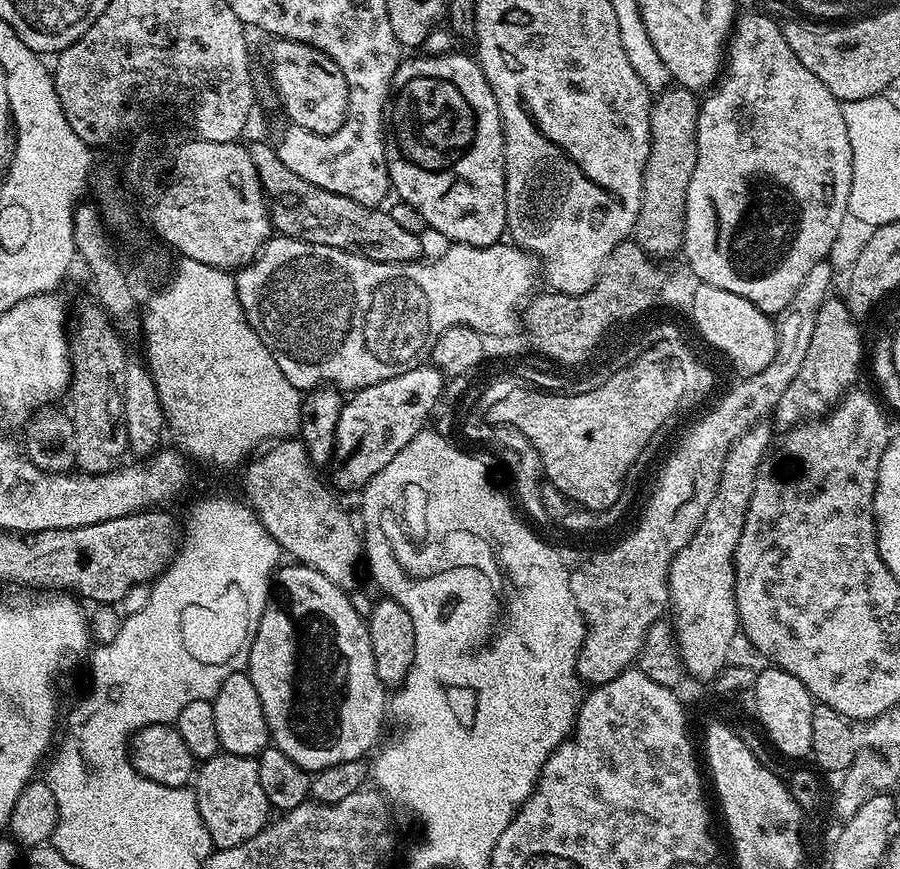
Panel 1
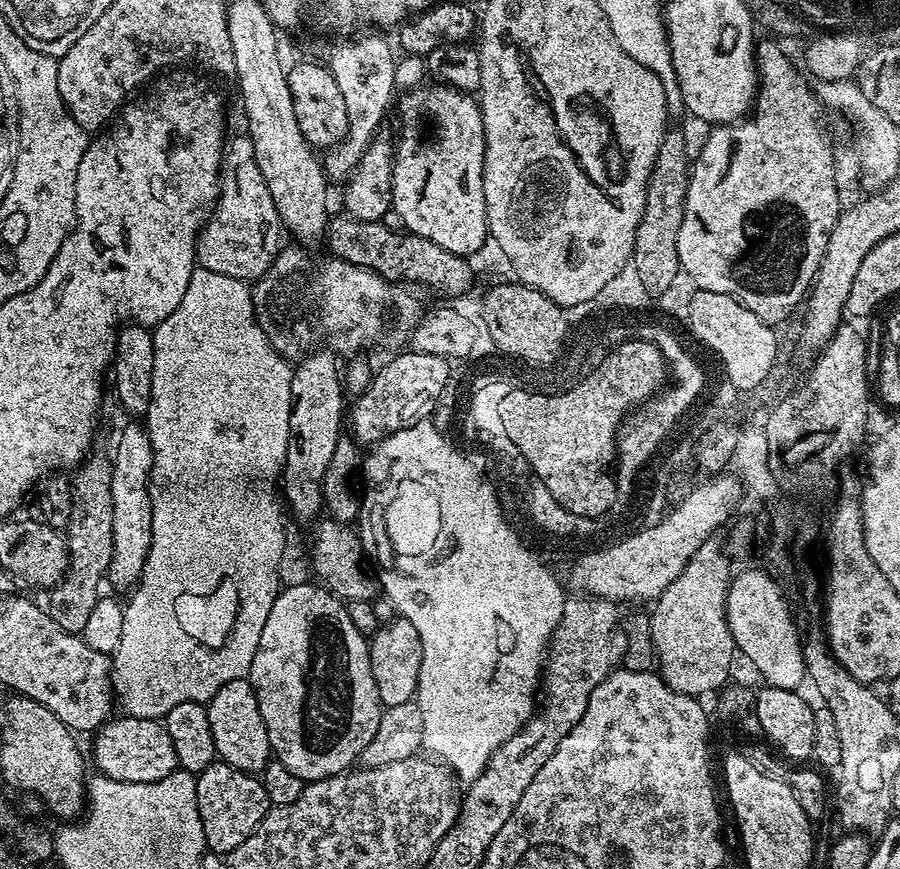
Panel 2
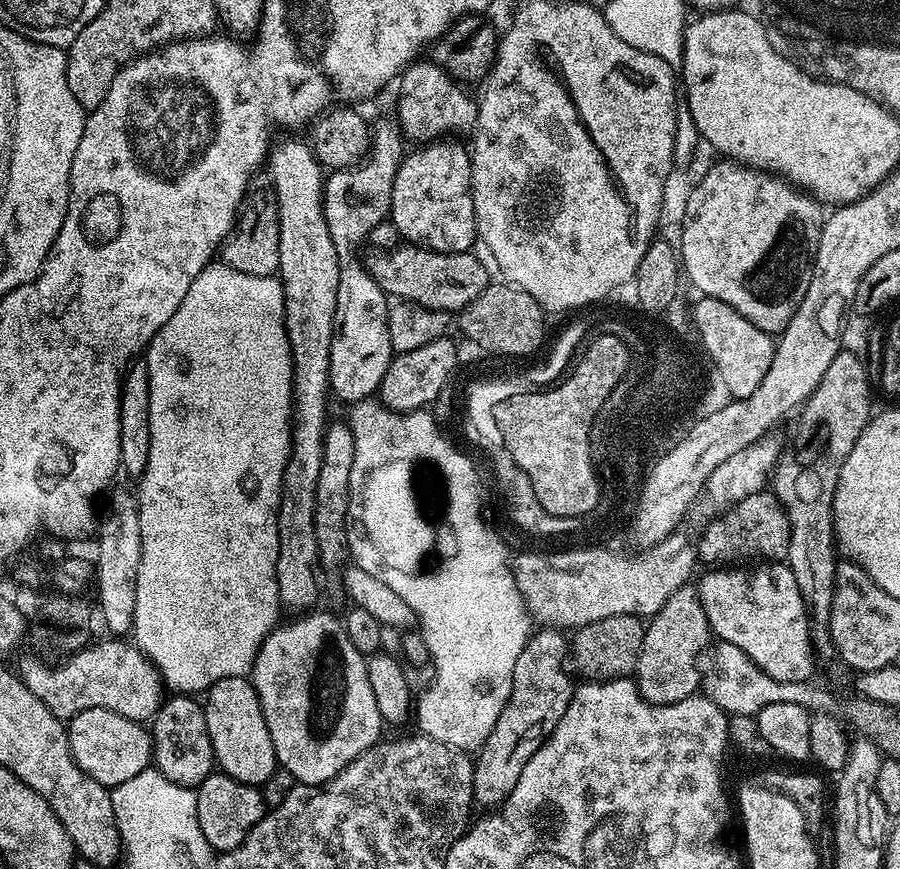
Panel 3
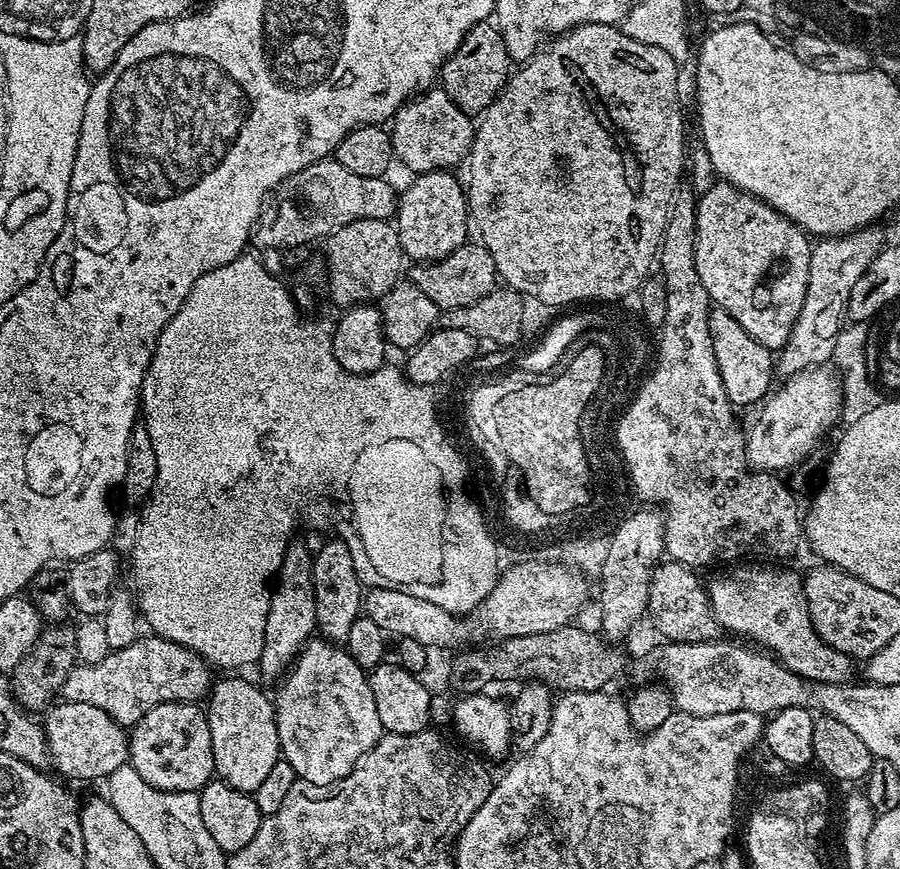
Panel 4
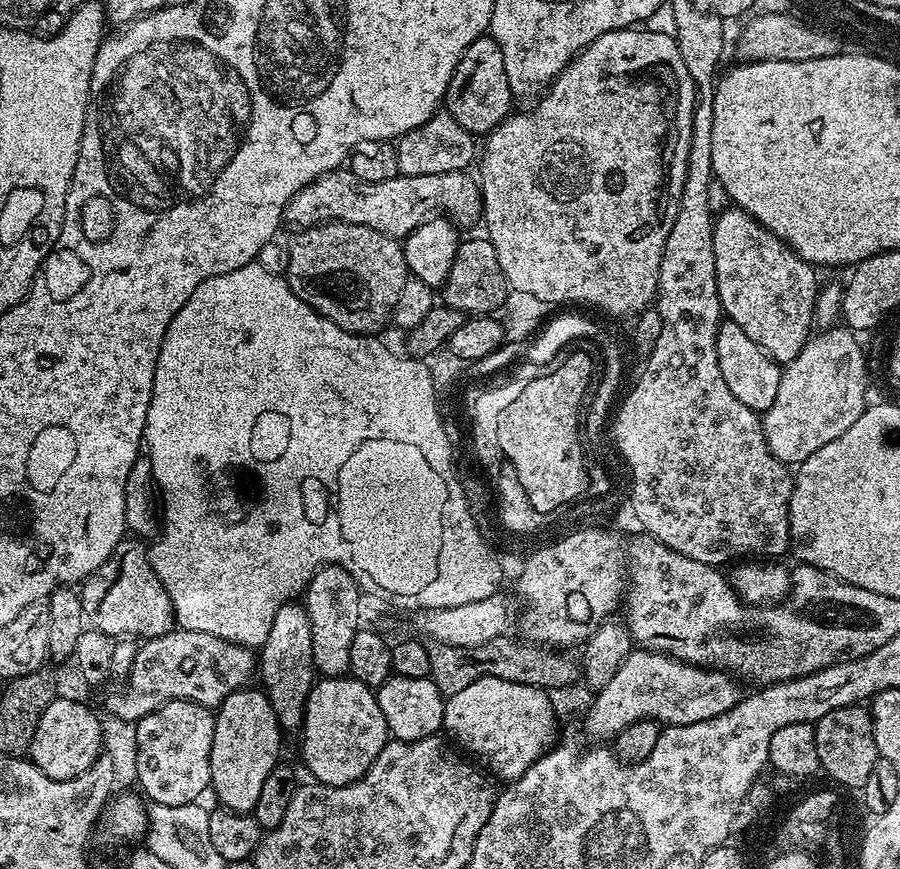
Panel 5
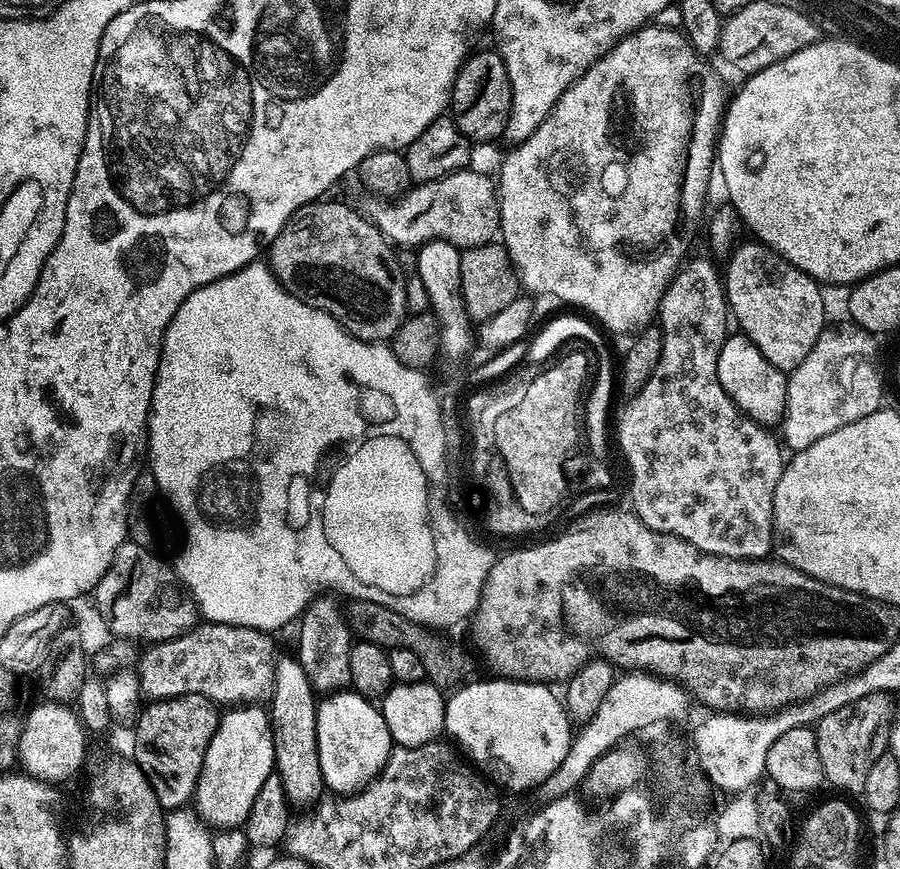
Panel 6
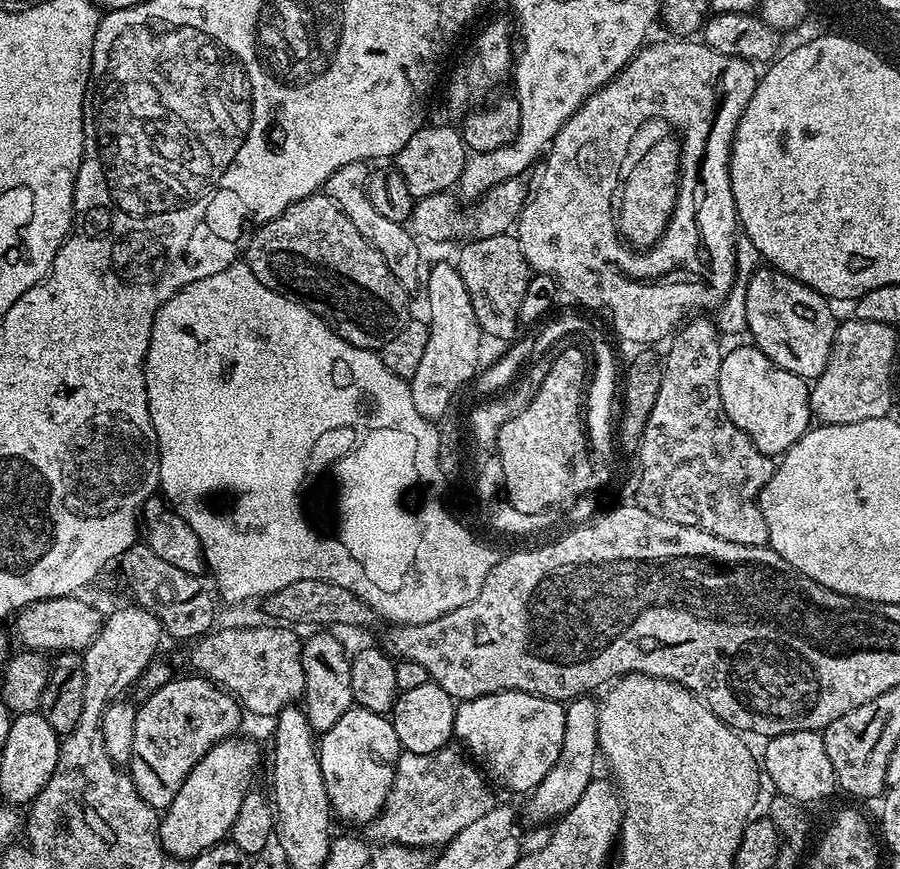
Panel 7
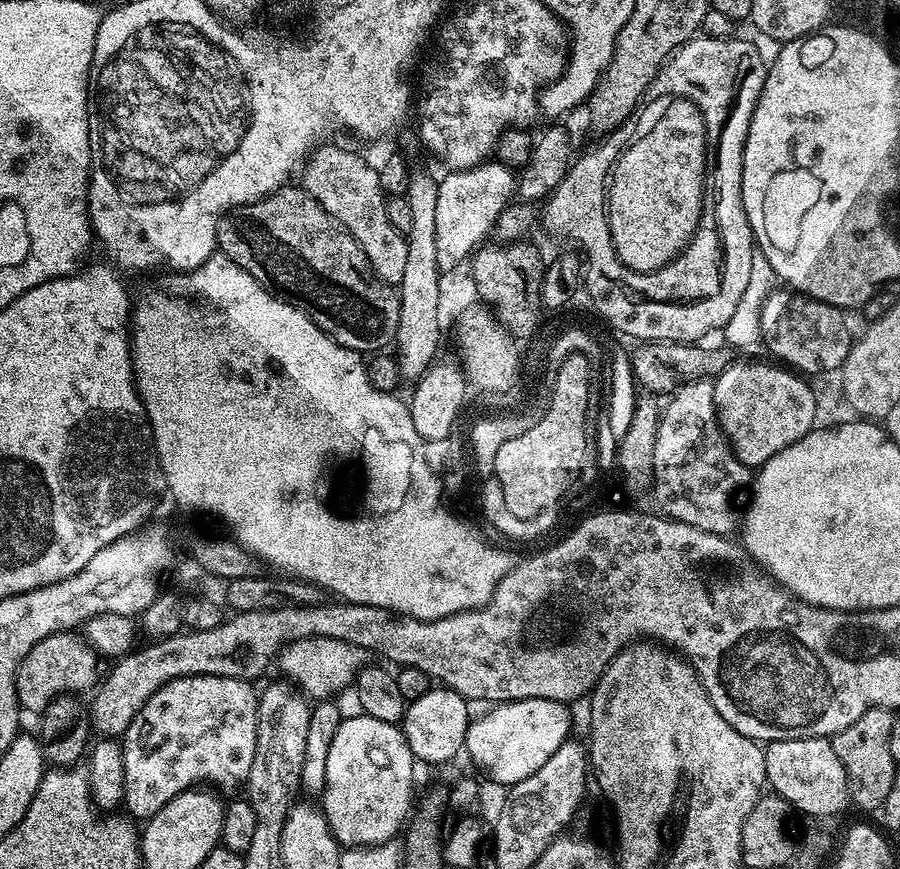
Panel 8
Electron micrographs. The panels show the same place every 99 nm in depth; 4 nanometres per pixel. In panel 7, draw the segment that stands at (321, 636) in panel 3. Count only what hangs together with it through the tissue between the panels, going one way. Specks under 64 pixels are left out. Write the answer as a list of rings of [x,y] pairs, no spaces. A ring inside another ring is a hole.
[[[353,706],[318,740],[320,769],[328,803],[337,817],[366,826],[384,811],[394,782],[396,759],[402,751],[387,715]]]

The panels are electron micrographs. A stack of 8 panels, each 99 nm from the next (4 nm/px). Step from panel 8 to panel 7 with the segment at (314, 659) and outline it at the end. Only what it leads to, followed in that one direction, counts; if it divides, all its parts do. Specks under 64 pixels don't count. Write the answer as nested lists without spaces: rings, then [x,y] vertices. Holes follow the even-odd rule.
[[[272,626],[276,628],[220,628],[208,632],[207,635],[197,639],[191,645],[192,648],[192,668],[191,671],[195,675],[203,676],[204,679],[212,681],[224,691],[229,692],[237,702],[239,702],[241,709],[245,713],[253,712],[256,716],[269,716],[275,718],[280,715],[282,709],[295,705],[297,701],[303,697],[304,694],[304,646],[302,643],[302,636],[299,636],[299,631],[293,630],[288,626]]]

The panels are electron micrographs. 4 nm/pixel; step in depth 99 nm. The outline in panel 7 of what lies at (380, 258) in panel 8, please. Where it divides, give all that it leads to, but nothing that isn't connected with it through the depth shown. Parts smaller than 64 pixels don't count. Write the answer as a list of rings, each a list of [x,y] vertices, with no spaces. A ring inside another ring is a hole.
[[[365,161],[350,162],[346,166],[334,170],[334,174],[330,174],[330,178],[322,189],[323,195],[339,204],[342,214],[346,214],[346,218],[350,218],[350,222],[354,222],[358,234],[362,234],[362,238],[366,238],[366,242],[370,242],[370,246],[374,246],[374,250],[378,250],[378,254],[382,254],[382,258],[386,258],[386,262],[390,266],[390,274],[394,274],[394,278],[398,278],[402,287],[409,290],[415,289],[415,284],[419,280],[421,283],[422,280],[422,268],[420,272],[421,241],[405,225],[390,222],[390,218],[385,218],[374,206],[374,202],[370,202],[369,175],[370,168]]]

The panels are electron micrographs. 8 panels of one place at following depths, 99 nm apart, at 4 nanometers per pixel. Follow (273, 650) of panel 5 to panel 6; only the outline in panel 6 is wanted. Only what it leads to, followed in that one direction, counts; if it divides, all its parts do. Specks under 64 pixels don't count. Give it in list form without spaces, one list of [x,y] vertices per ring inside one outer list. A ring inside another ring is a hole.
[[[281,655],[276,663],[274,690],[270,701],[272,721],[272,741],[276,755],[275,775],[282,778],[282,786],[288,795],[289,805],[315,805],[325,791],[322,766],[318,762],[318,742],[316,741],[317,693],[312,691],[310,678],[302,670],[295,655]]]

